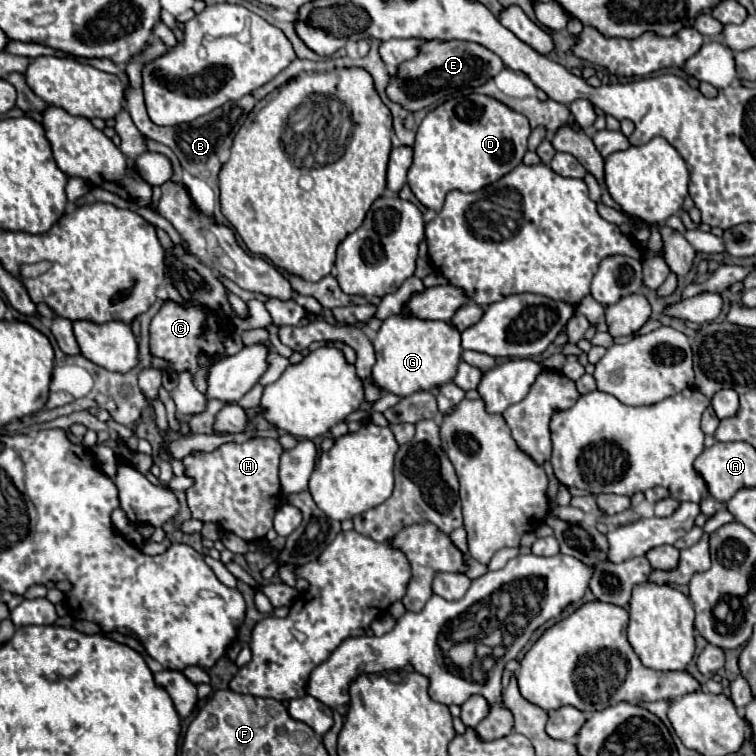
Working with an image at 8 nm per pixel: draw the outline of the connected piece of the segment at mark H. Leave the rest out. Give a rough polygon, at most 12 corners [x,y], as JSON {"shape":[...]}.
{"shape":[[273,438],[181,462],[191,518],[245,542],[281,500]]}

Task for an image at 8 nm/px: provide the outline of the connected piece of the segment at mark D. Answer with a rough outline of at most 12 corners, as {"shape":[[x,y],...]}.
{"shape":[[451,98],[417,128],[409,188],[439,212],[517,168],[529,120]]}

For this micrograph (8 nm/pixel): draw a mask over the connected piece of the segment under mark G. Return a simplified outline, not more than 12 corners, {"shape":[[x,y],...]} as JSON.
{"shape":[[383,320],[373,380],[395,396],[453,380],[459,330]]}

